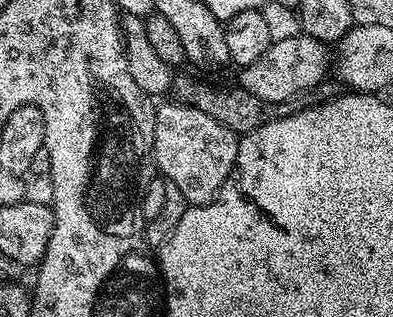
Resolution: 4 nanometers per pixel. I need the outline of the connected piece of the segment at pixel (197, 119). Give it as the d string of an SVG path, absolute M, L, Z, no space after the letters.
M175 101L155 107L154 166L159 173L161 170L165 174L163 177L167 181L174 183L178 192L182 192L189 206L205 206L216 197L232 171L240 147L238 135L197 106Z

